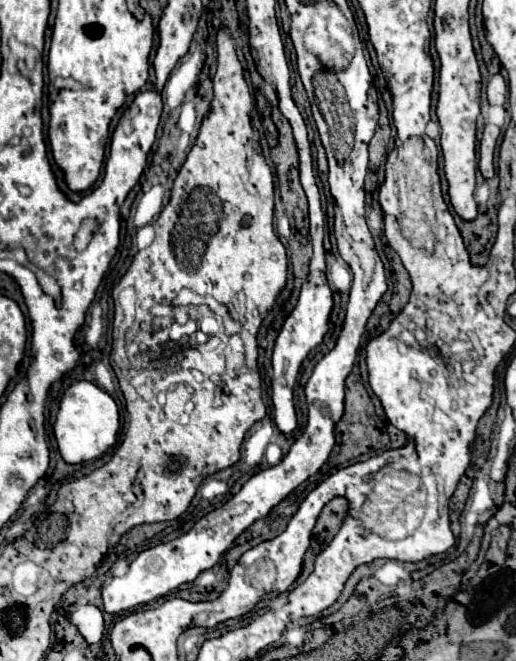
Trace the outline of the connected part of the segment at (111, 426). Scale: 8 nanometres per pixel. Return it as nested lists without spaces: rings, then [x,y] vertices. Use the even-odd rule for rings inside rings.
[[[76,381],[70,385],[58,407],[56,423],[54,423],[54,437],[58,443],[60,455],[64,455],[66,463],[84,463],[100,457],[110,445],[116,441],[118,433],[118,407],[114,399],[100,387],[88,381]]]

